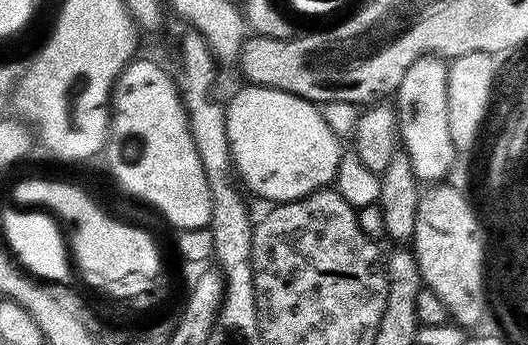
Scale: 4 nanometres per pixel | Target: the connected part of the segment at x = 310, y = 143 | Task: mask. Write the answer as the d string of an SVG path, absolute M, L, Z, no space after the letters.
M243 86L234 96L229 96L226 128L234 171L246 178L251 193L267 199L267 204L277 205L329 188L336 177L344 147L326 123L325 114L292 92Z

